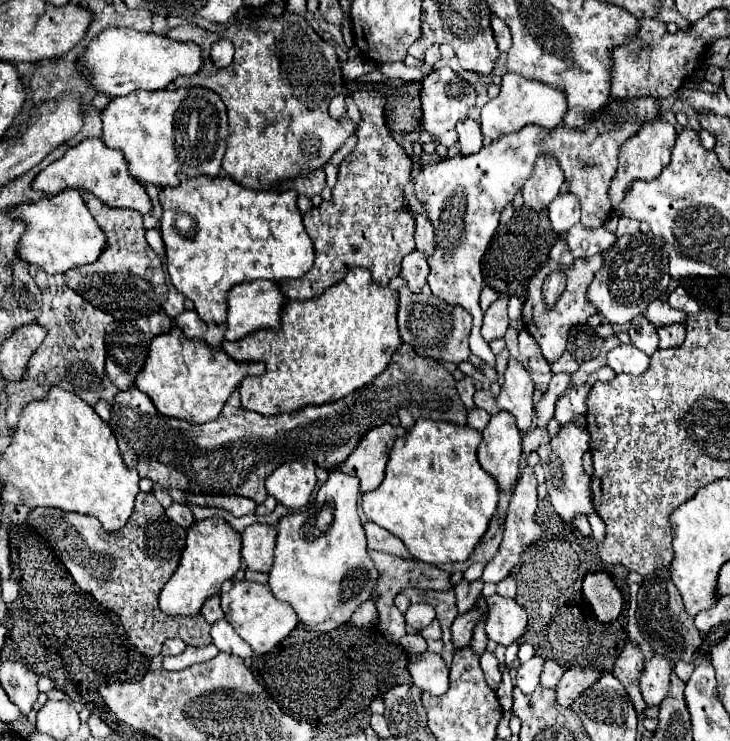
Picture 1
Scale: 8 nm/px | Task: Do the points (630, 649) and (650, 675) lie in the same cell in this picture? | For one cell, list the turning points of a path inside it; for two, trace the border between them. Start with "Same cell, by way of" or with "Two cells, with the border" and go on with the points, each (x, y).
Two cells, with the border (644, 661), (641, 670), (641, 676), (638, 677), (638, 687), (640, 688), (641, 696), (642, 699), (645, 701), (646, 707)

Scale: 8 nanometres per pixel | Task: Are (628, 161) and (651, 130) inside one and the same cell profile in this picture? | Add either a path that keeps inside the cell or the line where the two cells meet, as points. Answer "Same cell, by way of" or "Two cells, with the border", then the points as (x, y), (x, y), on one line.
Same cell, by way of (644, 150)

